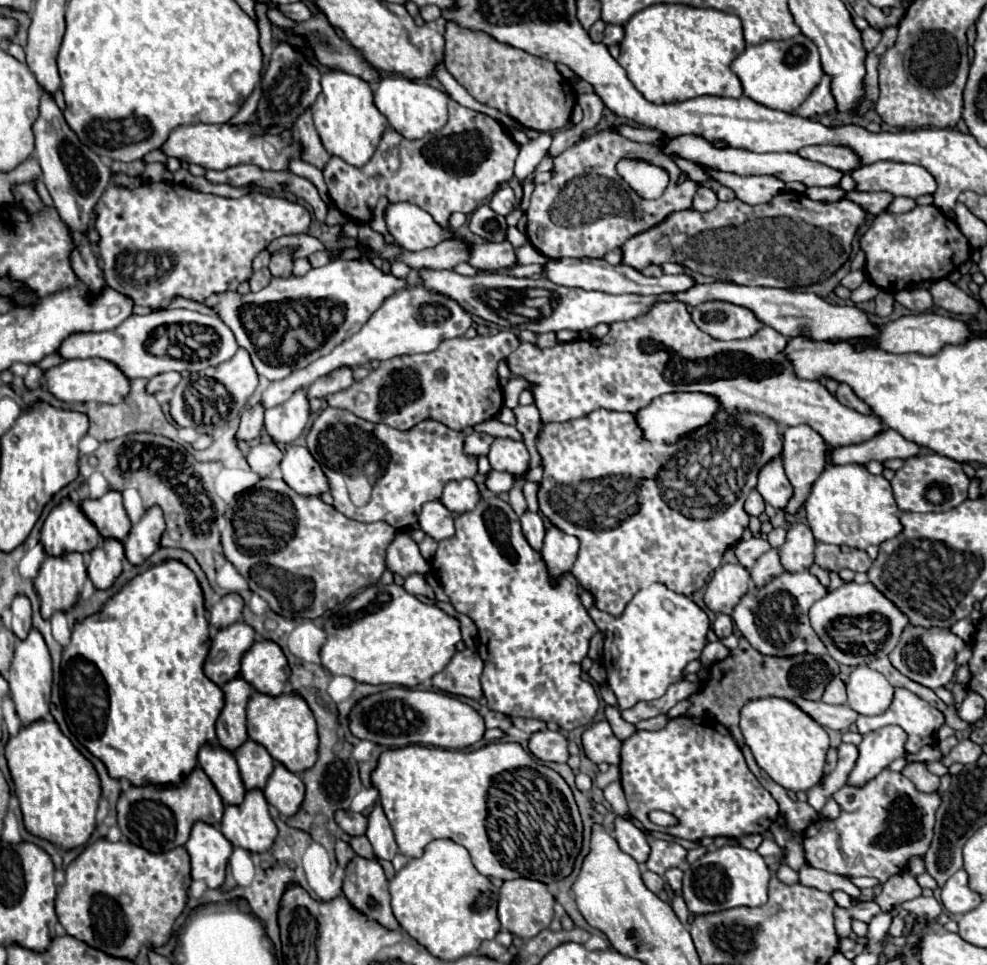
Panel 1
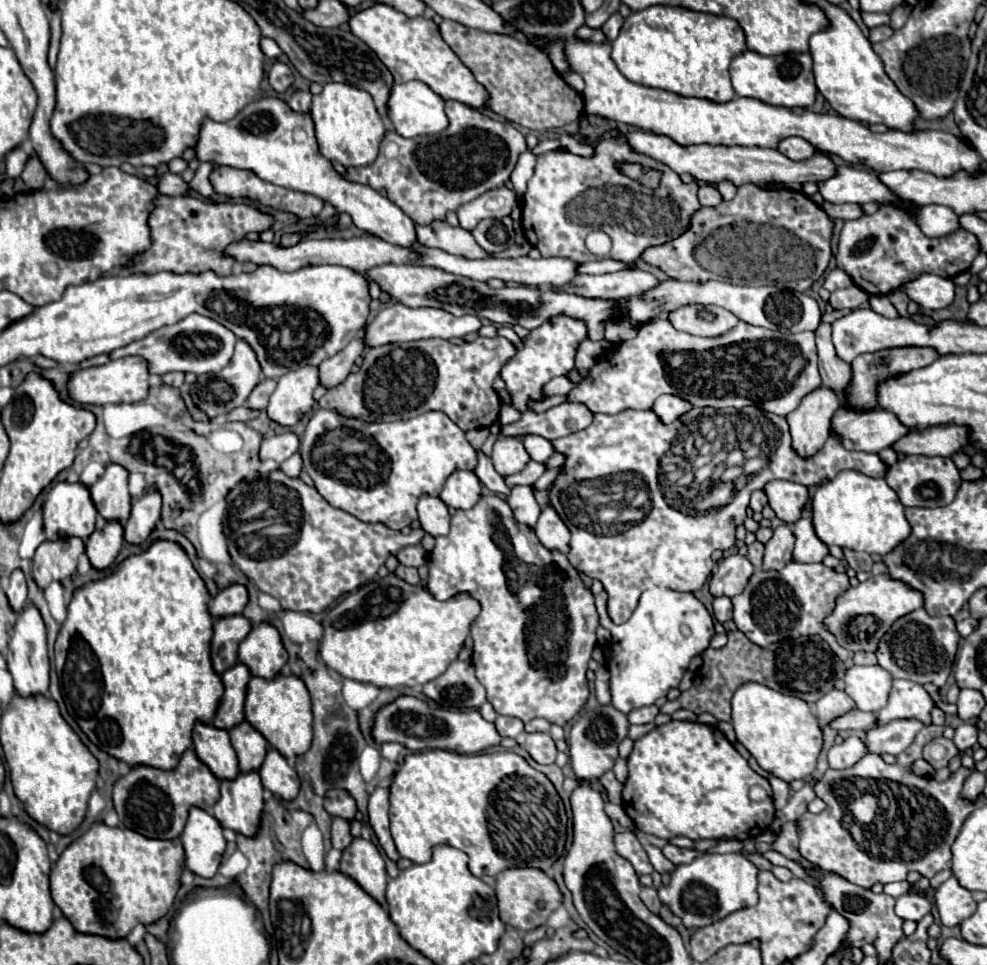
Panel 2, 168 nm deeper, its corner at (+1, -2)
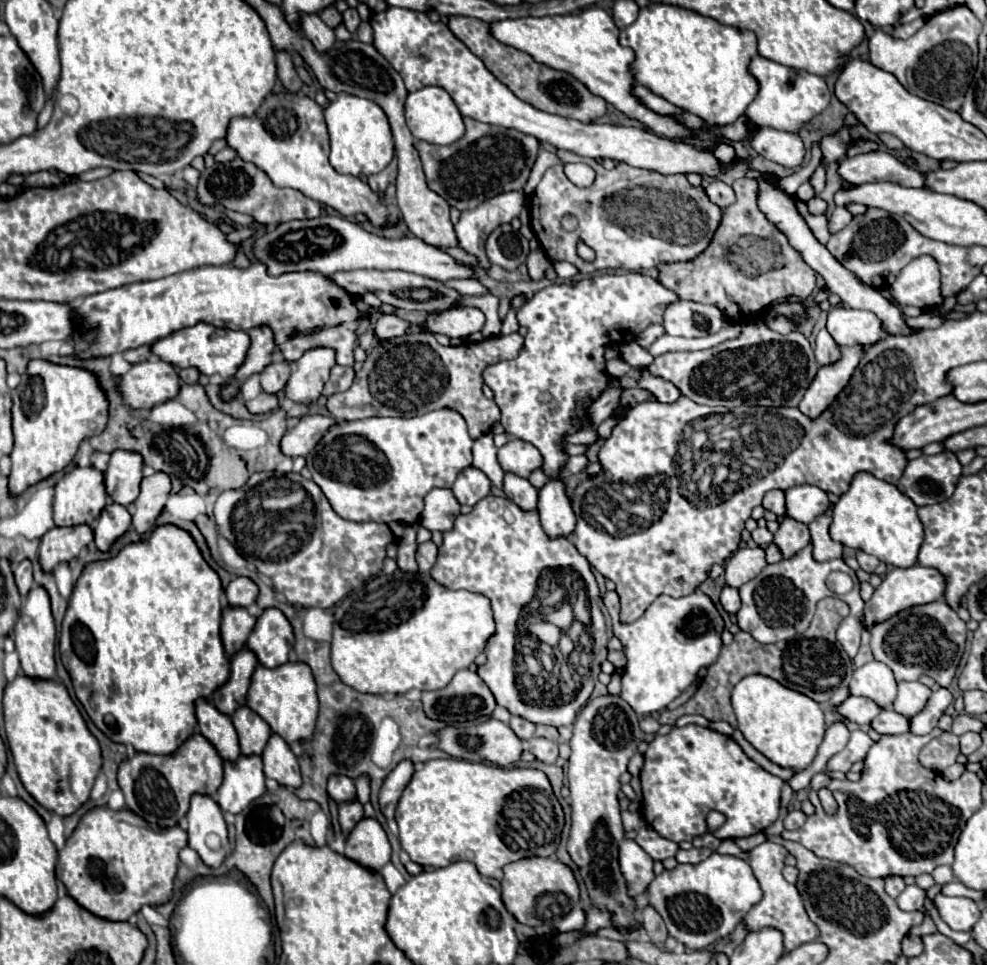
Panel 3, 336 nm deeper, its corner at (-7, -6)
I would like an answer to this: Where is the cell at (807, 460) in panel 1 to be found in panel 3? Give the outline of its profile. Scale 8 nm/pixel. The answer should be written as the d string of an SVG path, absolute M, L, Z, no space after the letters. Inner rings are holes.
M839 347L839 351L841 357L835 363L819 367L815 379L805 391L805 397L799 403L799 409L807 417L819 417L821 411L825 411L833 403L833 399L849 383L855 367L863 357L863 347Z

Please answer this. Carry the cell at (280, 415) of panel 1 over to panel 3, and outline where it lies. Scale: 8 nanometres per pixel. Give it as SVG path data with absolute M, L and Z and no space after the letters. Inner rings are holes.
M313 347L307 349L301 359L293 363L291 377L287 381L287 399L295 403L313 403L323 391L329 371L335 365L335 349Z

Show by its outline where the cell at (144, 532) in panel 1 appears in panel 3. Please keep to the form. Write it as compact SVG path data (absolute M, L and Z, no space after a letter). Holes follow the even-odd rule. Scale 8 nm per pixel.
M157 471L151 477L143 477L141 493L133 503L133 527L137 529L137 533L145 533L155 525L161 509L165 507L169 491L171 479L167 473Z

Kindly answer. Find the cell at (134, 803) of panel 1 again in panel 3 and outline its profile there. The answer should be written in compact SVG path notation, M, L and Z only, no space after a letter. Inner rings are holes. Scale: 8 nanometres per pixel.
M193 733L177 751L171 755L151 755L137 751L131 759L119 765L119 787L125 795L125 805L159 827L177 825L189 811L189 799L193 793L215 795L223 781L223 759L215 747L201 735Z

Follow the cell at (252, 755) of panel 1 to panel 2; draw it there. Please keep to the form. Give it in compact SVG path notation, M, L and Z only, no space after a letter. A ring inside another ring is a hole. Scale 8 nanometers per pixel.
M247 721L239 723L229 731L233 749L239 757L239 769L241 771L259 771L263 765L263 759L267 755L267 741L265 737L255 731Z

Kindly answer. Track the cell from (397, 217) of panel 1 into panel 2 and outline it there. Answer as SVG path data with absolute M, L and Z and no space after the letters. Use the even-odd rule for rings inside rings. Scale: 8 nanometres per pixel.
M273 97L253 101L243 111L239 111L237 117L225 123L205 119L193 149L197 153L197 161L201 163L209 161L211 165L247 169L273 185L317 195L325 203L335 205L339 213L349 213L359 229L373 233L387 243L395 243L401 247L417 243L415 221L401 207L391 203L375 189L343 179L321 155L311 115L299 115L291 111L283 99Z

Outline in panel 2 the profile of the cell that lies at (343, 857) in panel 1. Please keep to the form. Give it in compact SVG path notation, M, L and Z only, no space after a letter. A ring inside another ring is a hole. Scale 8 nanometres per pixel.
M333 817L333 825L331 825L331 843L335 849L345 851L351 843L351 833L349 833L349 823L345 819Z

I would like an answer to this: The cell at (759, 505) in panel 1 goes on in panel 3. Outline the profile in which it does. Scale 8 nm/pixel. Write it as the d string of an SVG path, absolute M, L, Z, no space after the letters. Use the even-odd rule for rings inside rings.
M779 489L769 491L769 493L765 495L765 499L763 499L763 507L769 509L769 511L773 511L775 515L783 517L783 511L785 511L785 493L779 491Z

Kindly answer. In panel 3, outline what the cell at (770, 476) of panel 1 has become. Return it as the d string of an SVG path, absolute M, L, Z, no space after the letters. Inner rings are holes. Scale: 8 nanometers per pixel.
M797 485L785 491L787 495L787 517L801 523L811 523L817 515L829 509L829 497L815 485Z

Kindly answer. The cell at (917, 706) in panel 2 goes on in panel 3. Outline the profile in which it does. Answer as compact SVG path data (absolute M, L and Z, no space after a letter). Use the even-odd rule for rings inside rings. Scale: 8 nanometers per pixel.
M901 681L899 683L899 693L895 697L895 711L905 715L905 717L915 717L927 703L927 699L931 697L931 689L919 681L913 681L913 683L907 683L907 681Z

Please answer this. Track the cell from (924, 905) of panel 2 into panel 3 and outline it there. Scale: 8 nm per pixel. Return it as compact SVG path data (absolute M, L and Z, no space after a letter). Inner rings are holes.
M907 885L903 893L899 893L899 897L895 899L899 909L903 911L915 911L923 907L923 899L925 899L925 891L919 889L917 885Z

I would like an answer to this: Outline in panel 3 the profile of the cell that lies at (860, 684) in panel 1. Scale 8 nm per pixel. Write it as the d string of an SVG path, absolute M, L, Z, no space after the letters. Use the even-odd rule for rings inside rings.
M879 661L857 667L849 683L851 695L863 695L873 699L879 707L891 707L897 695L897 683L893 671Z

